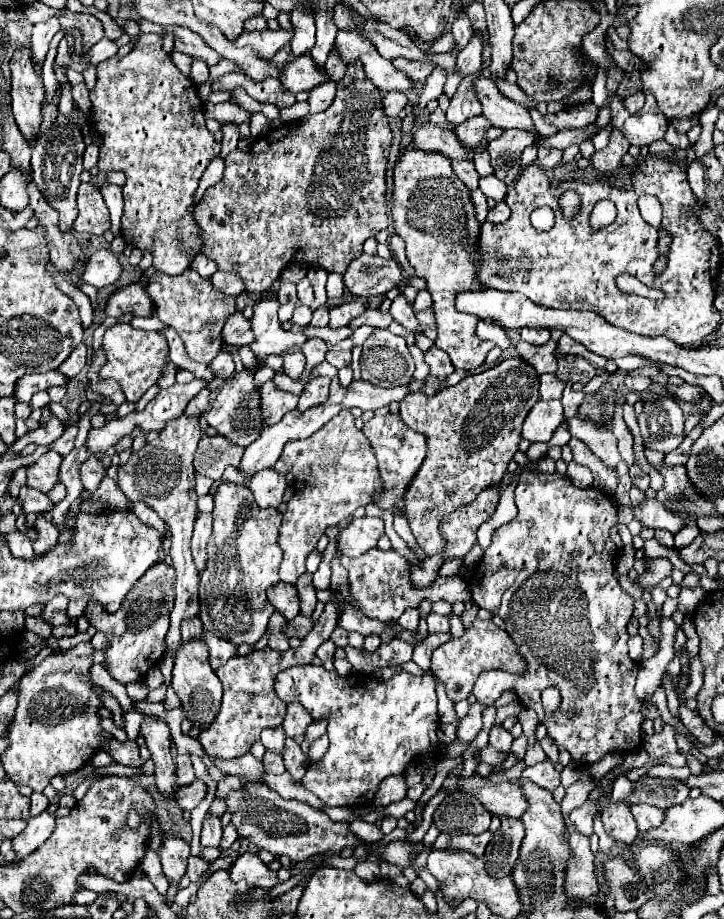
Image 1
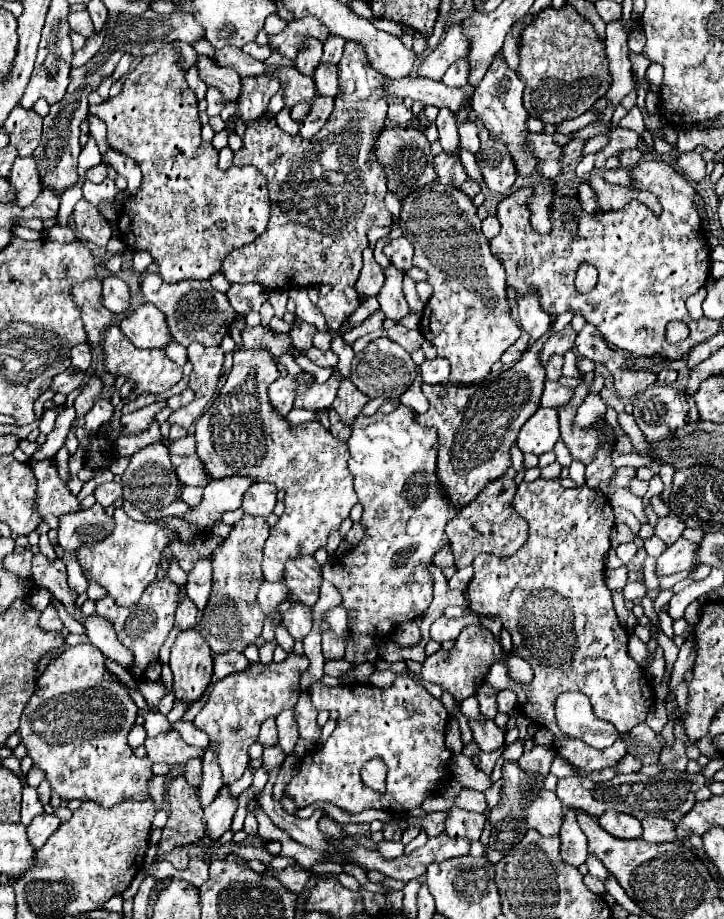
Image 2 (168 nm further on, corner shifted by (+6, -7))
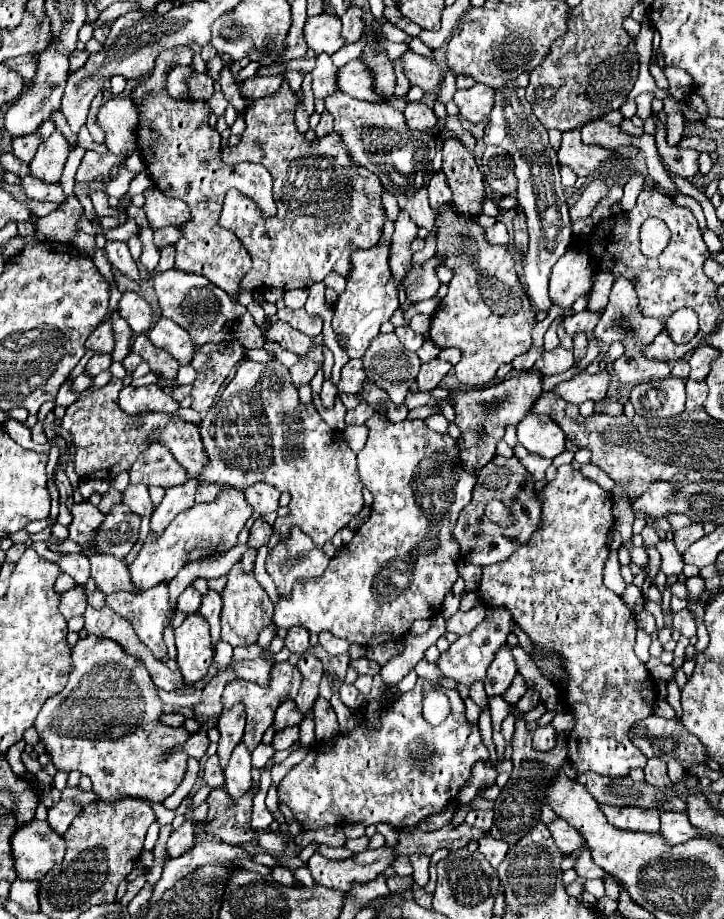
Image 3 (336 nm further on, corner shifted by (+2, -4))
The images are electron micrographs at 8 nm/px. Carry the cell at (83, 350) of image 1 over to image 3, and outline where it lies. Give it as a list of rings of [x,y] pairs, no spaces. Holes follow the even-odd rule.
[[[100,323],[96,331],[88,337],[86,349],[92,349],[94,353],[110,353],[114,347],[114,333],[112,333],[112,323]]]

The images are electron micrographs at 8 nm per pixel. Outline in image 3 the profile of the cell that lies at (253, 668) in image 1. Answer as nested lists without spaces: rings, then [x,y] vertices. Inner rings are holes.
[[[276,663],[272,667],[272,681],[270,681],[268,687],[260,687],[258,683],[250,683],[250,681],[244,681],[244,679],[236,679],[230,685],[226,685],[226,689],[224,689],[224,707],[232,707],[238,701],[244,701],[244,705],[246,705],[244,743],[248,745],[250,751],[262,743],[262,735],[272,725],[272,719],[274,719],[274,713],[276,713],[278,705],[286,697],[292,697],[300,689],[300,683],[302,683],[302,675],[296,667],[292,667],[290,663]]]

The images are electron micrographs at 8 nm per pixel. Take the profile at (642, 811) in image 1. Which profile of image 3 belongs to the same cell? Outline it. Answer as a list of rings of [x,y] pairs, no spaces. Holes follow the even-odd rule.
[[[662,813],[660,821],[662,821],[660,835],[670,845],[678,845],[678,843],[684,843],[684,841],[700,835],[700,831],[696,831],[696,827],[692,827],[692,823],[688,823],[688,815],[684,815],[684,813]]]

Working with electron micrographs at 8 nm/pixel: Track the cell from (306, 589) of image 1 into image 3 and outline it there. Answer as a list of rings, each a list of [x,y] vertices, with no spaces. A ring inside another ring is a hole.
[[[292,627],[292,629],[288,629],[288,637],[286,637],[284,645],[286,645],[292,653],[300,653],[300,655],[302,655],[302,653],[306,653],[306,649],[308,649],[308,645],[310,645],[308,637],[310,637],[310,633],[304,631],[302,627]]]

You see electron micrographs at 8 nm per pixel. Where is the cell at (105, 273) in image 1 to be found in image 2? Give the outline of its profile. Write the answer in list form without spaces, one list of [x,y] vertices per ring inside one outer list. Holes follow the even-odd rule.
[[[108,274],[102,280],[102,302],[114,314],[120,314],[128,308],[130,302],[128,286],[116,274]]]

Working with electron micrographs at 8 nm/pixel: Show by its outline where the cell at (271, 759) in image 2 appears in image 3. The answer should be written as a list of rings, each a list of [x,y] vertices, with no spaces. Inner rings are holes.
[[[286,727],[284,731],[278,731],[274,735],[274,741],[272,741],[274,749],[276,751],[290,749],[294,743],[298,743],[298,731],[300,731],[300,727]]]

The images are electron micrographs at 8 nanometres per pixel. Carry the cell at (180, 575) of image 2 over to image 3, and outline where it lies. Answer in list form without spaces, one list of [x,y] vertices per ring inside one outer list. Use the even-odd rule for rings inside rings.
[[[186,587],[184,593],[178,597],[176,609],[184,611],[184,613],[196,613],[200,607],[200,601],[202,601],[202,595],[194,587]]]

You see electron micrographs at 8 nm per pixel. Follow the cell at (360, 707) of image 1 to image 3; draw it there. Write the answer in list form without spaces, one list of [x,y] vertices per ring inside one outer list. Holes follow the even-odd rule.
[[[418,679],[412,691],[404,693],[398,701],[384,709],[380,713],[380,729],[374,729],[368,719],[362,719],[352,733],[342,733],[328,743],[314,743],[306,759],[278,783],[280,803],[290,807],[302,827],[318,831],[328,825],[362,823],[368,827],[388,823],[394,829],[410,829],[422,819],[440,813],[456,799],[458,791],[468,785],[474,763],[488,761],[488,749],[482,743],[478,723],[470,723],[466,719],[460,693],[456,689],[448,689],[447,698],[444,690],[432,689],[426,694],[426,685],[428,683],[424,679]]]

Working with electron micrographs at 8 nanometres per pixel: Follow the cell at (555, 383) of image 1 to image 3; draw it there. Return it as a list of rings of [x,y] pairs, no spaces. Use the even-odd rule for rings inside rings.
[[[580,371],[574,379],[560,383],[554,393],[558,393],[564,401],[570,403],[584,403],[584,401],[600,401],[608,395],[610,389],[610,373],[600,371],[596,375],[590,375],[586,371]]]

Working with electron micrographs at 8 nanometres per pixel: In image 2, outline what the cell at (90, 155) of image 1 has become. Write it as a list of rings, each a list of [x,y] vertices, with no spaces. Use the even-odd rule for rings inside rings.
[[[100,162],[98,166],[92,166],[92,168],[86,172],[86,180],[96,182],[96,184],[100,184],[106,176],[108,176],[108,164],[104,164],[104,162]]]

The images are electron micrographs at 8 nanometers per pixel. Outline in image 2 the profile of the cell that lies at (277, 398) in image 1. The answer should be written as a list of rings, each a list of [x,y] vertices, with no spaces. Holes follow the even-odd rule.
[[[280,376],[276,382],[272,382],[272,386],[268,386],[268,398],[280,416],[286,416],[292,410],[294,390],[296,390],[294,376],[286,376],[286,378]]]

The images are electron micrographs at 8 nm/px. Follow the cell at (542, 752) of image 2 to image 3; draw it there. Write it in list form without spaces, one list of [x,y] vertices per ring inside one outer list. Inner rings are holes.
[[[544,725],[534,731],[534,747],[538,751],[550,751],[554,745],[556,745],[556,729],[552,725]]]

